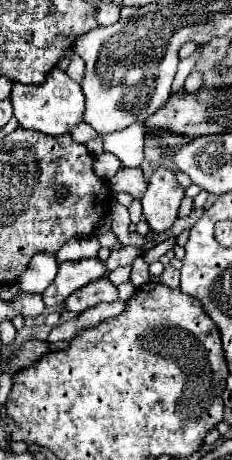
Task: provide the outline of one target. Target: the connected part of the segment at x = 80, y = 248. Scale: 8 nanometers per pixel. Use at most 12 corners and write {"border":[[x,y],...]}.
{"border":[[95,236],[67,240],[57,252],[65,260],[91,258],[99,250]]}

